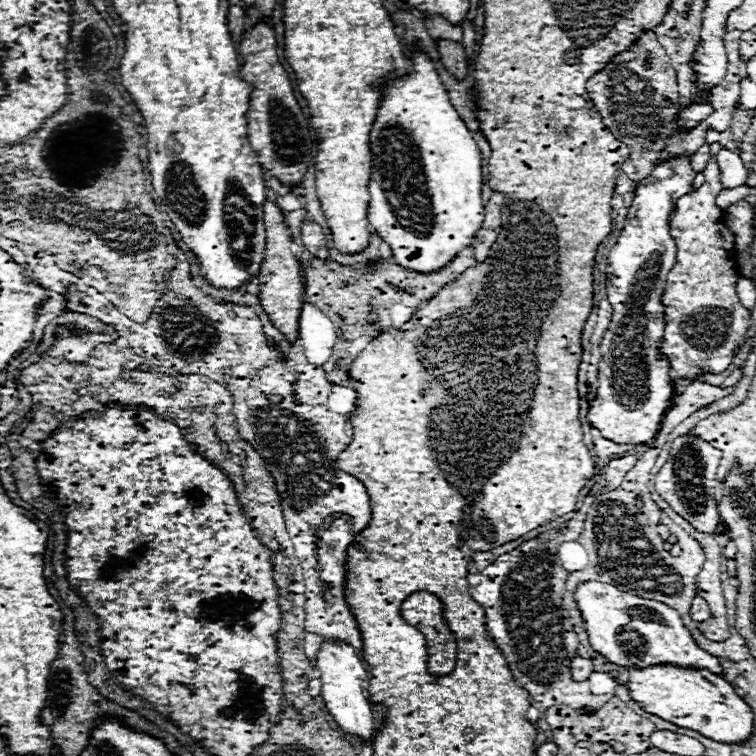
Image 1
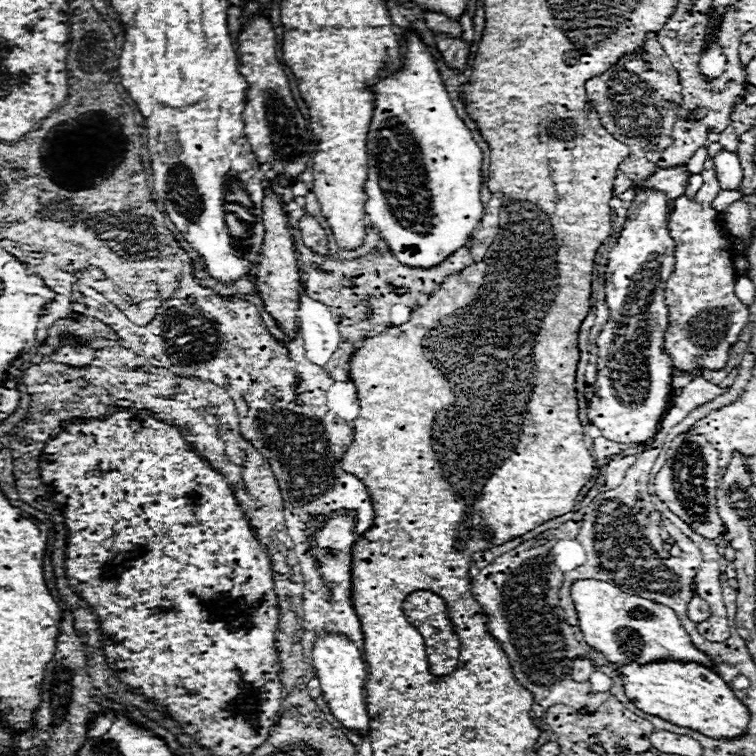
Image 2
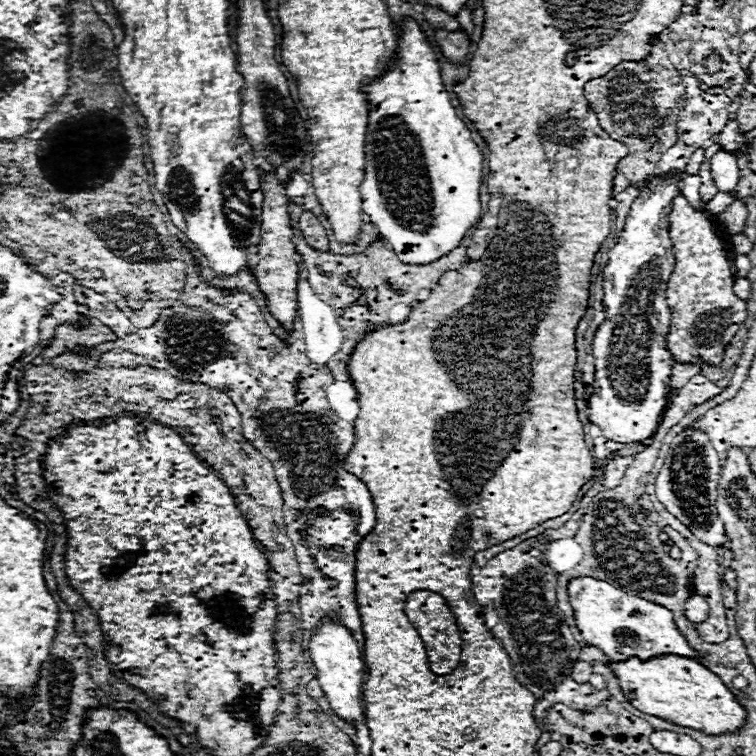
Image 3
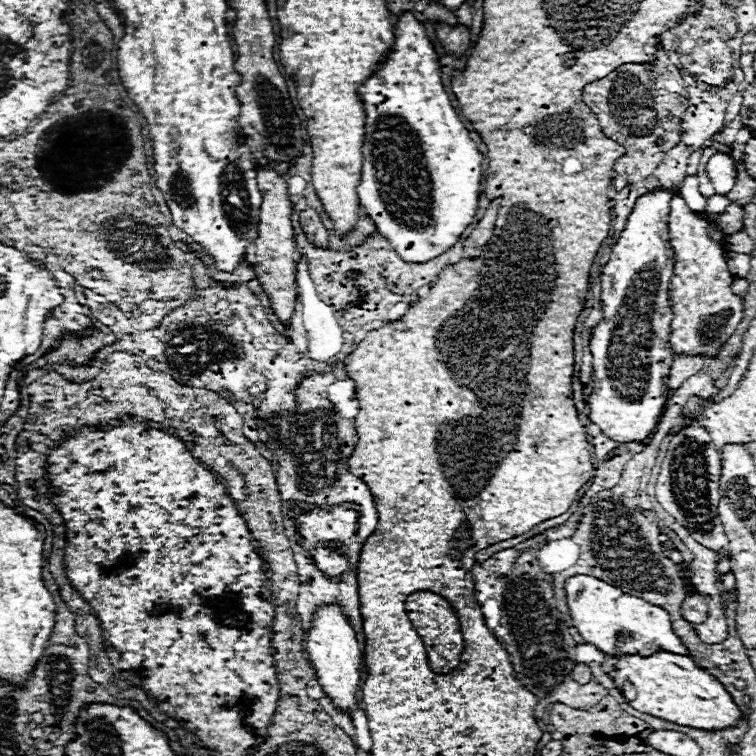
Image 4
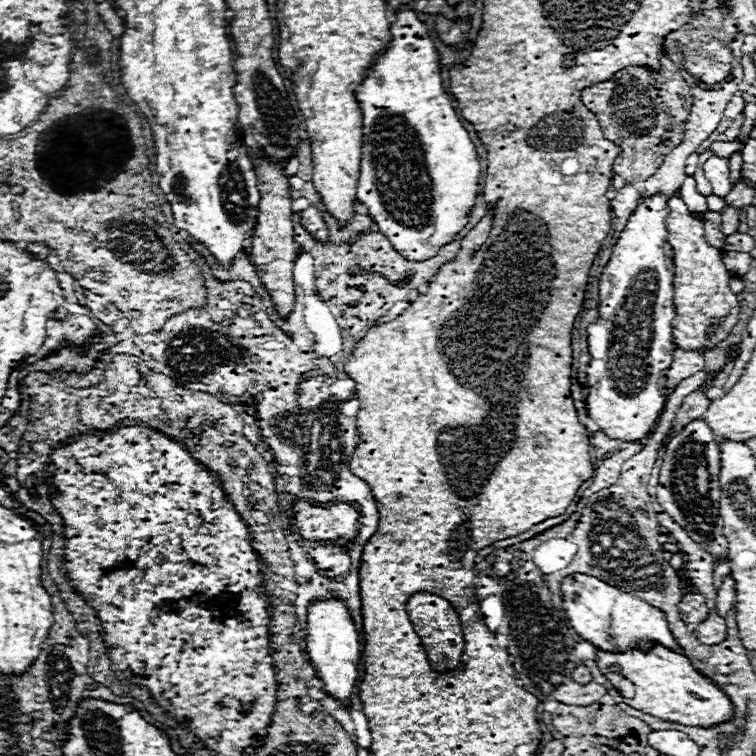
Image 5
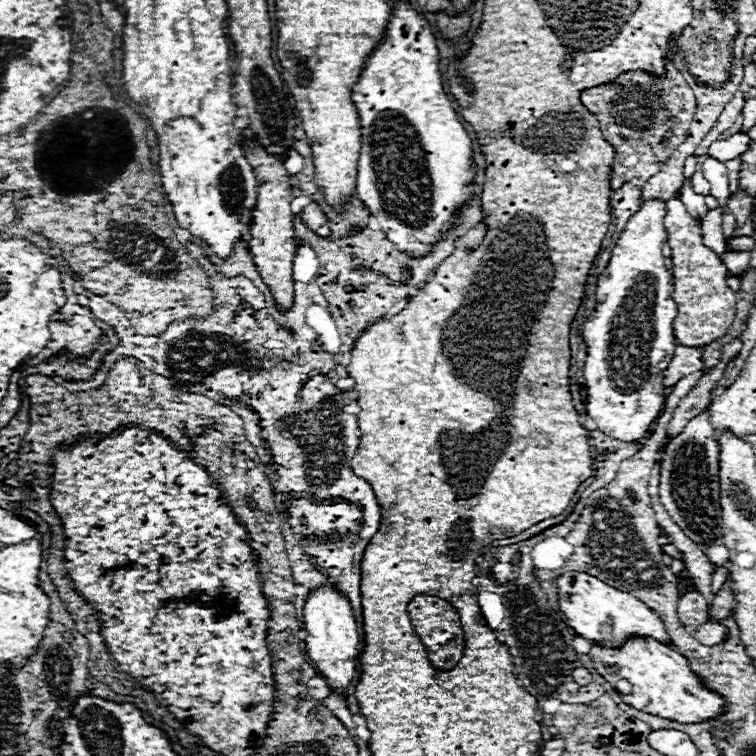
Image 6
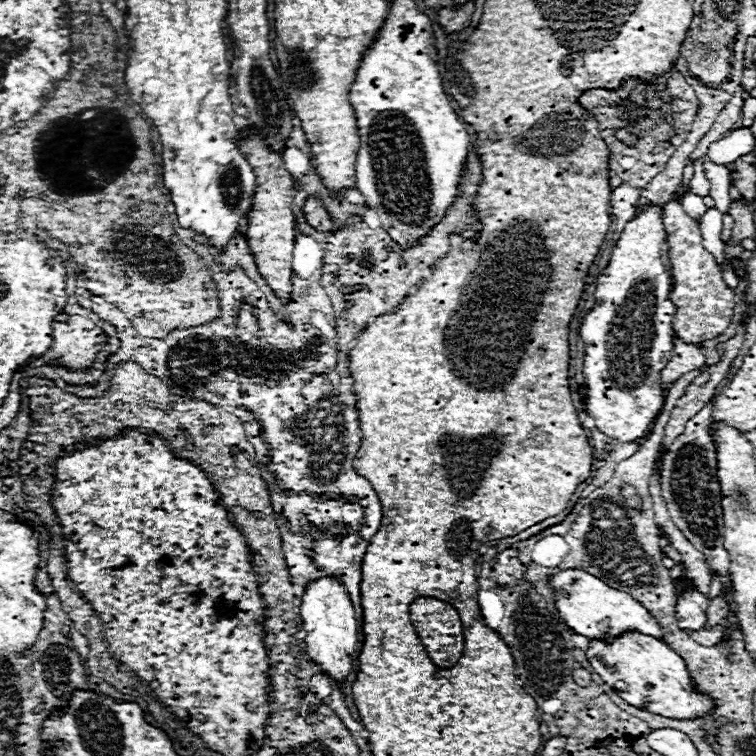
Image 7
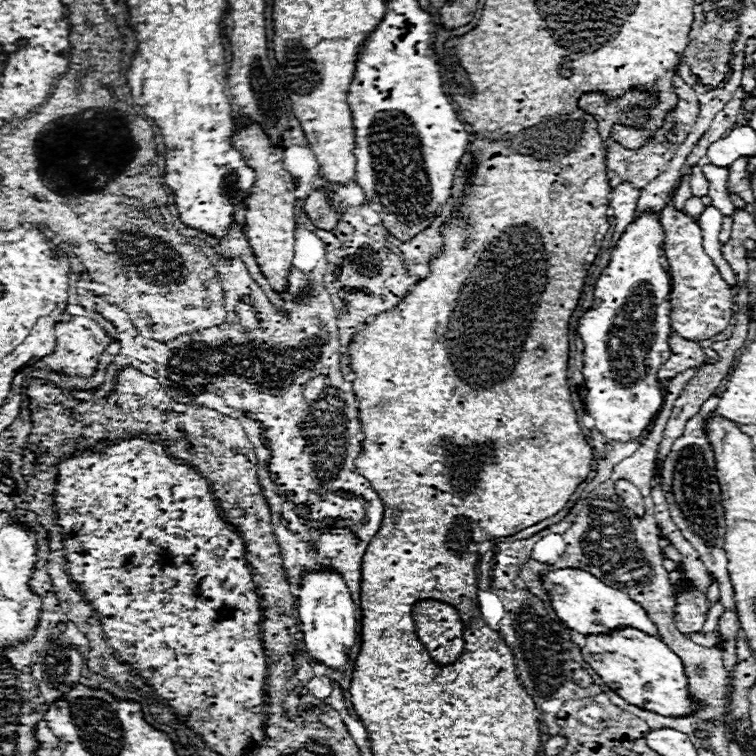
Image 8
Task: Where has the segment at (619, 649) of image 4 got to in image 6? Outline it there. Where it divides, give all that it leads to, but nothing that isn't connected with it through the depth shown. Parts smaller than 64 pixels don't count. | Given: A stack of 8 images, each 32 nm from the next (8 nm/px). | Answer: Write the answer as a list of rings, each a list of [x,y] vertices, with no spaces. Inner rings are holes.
[[[566,572],[558,578],[558,596],[560,596],[560,610],[566,616],[570,628],[576,630],[578,636],[602,644],[606,648],[616,648],[624,644],[630,636],[650,636],[654,640],[662,640],[662,644],[672,648],[670,636],[662,618],[648,608],[642,600],[634,598],[628,592],[620,592],[606,582],[584,574],[584,572]]]

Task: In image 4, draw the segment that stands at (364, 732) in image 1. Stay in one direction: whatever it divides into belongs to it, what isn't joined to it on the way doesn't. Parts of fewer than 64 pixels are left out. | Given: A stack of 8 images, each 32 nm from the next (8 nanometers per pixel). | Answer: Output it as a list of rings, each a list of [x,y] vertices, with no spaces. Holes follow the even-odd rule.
[[[326,606],[316,612],[310,636],[306,640],[306,650],[310,654],[310,662],[316,668],[316,678],[322,680],[322,688],[332,700],[334,708],[342,714],[352,716],[358,710],[356,692],[362,684],[362,650],[358,646],[354,630],[346,624],[338,606]]]

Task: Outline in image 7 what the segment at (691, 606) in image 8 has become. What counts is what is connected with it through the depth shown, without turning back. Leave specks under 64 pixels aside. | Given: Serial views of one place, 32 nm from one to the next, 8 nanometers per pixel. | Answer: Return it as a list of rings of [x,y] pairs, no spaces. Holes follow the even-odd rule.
[[[696,590],[684,592],[678,596],[676,604],[676,618],[678,624],[686,630],[698,630],[706,624],[706,610],[708,610],[708,598]]]

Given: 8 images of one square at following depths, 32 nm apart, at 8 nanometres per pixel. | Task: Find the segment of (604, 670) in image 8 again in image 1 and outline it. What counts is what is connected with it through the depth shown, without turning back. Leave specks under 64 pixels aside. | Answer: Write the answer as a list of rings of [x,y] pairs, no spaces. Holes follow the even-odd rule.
[[[648,666],[644,670],[632,668],[628,678],[632,698],[650,714],[660,716],[680,728],[694,730],[710,740],[722,744],[740,744],[754,734],[754,712],[736,694],[736,690],[722,678],[708,670],[682,670],[676,666]]]

